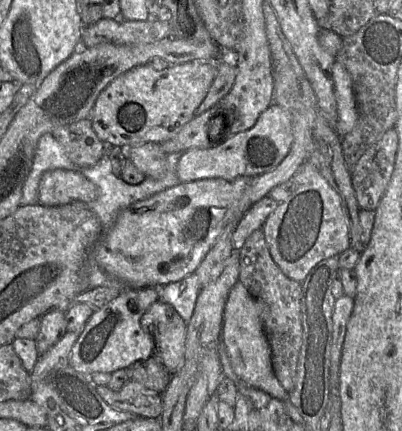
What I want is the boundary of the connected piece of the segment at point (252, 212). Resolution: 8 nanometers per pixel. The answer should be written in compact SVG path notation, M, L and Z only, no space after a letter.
M266 196L254 203L241 217L233 234L233 248L239 251L246 239L262 228L268 216L276 209L278 202Z

